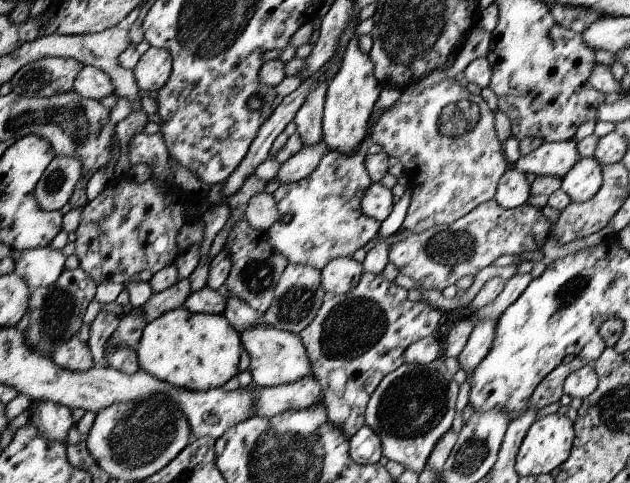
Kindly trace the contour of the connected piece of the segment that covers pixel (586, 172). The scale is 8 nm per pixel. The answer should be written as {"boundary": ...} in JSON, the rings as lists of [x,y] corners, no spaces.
{"boundary":[[[582,157],[561,182],[561,189],[573,203],[587,202],[603,185],[602,167],[594,157]]]}

